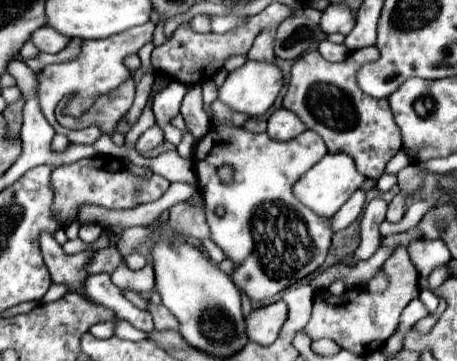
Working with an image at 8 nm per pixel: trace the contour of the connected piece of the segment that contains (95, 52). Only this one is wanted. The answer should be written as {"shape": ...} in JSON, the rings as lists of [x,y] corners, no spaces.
{"shape":[[[149,20],[143,26],[135,26],[127,32],[103,38],[103,40],[83,40],[81,42],[81,54],[77,60],[71,62],[63,62],[63,64],[49,64],[45,66],[39,74],[37,74],[37,100],[41,106],[41,112],[47,116],[49,124],[53,126],[55,132],[65,134],[69,138],[69,142],[77,142],[77,144],[91,144],[101,136],[101,130],[91,126],[91,128],[83,128],[83,130],[69,130],[59,126],[59,122],[55,120],[55,106],[61,102],[61,98],[69,96],[69,104],[67,104],[67,114],[71,116],[81,116],[83,112],[87,112],[87,108],[91,108],[91,104],[115,90],[117,86],[121,86],[125,80],[129,80],[131,70],[125,66],[125,58],[131,54],[137,54],[145,44],[149,44],[153,40],[153,22]]]}

